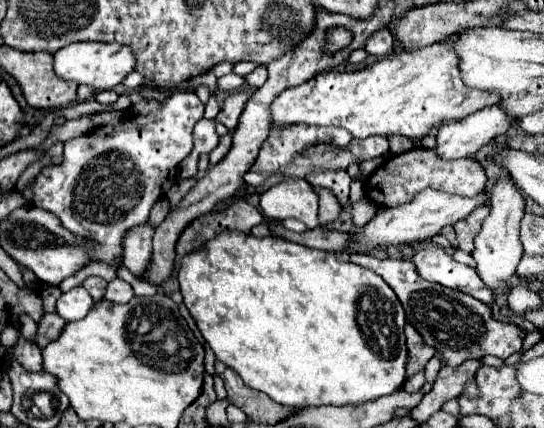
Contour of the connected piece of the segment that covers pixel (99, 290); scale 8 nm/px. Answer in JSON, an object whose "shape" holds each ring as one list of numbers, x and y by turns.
{"shape":[[91,276,91,278,87,278,87,280,83,282,83,288,93,296,95,302,99,302,99,300,103,300,103,296,105,296,107,282,105,282,103,278,99,278,99,276]]}

